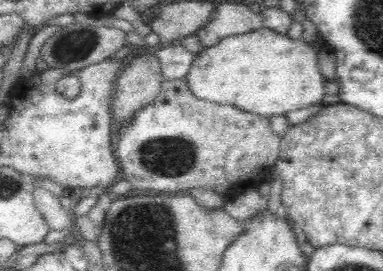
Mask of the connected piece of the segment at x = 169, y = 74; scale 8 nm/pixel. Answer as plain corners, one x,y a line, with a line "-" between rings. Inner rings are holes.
179,43
163,46
154,55
161,62
161,72
166,81
186,78
196,56

